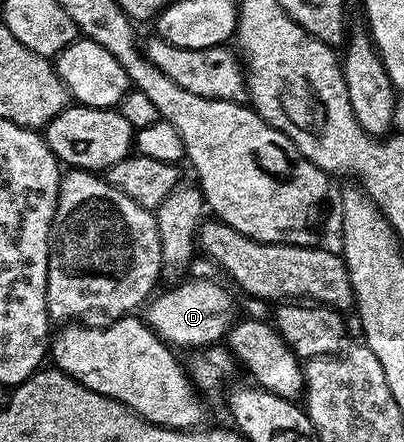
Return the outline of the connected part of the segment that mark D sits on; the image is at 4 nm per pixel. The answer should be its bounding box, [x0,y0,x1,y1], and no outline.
[146,278,232,348]

